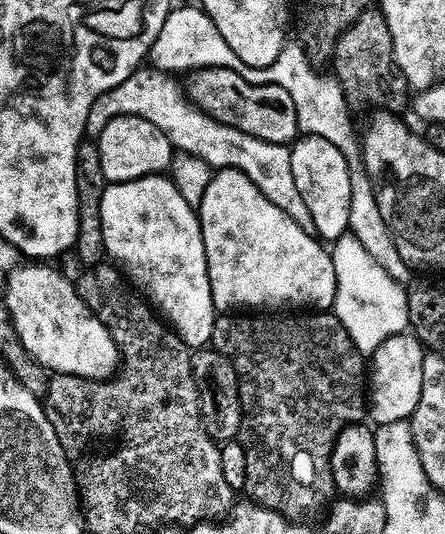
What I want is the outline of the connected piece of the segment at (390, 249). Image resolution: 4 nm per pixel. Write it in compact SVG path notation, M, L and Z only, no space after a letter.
M298 43L283 46L281 55L269 67L264 69L242 70L243 78L258 85L280 85L293 95L293 107L297 107L297 123L300 134L329 139L341 155L345 155L345 163L349 167L351 180L351 198L349 199L349 223L347 228L354 237L361 239L361 247L373 255L393 280L407 283L412 280L413 269L401 259L401 251L397 251L397 243L393 243L393 235L389 227L385 227L385 219L381 219L381 211L377 208L377 199L373 195L373 187L369 183L369 175L363 170L361 145L357 140L357 129L351 126L351 117L347 114L349 102L339 81L335 76L318 73L310 57Z

